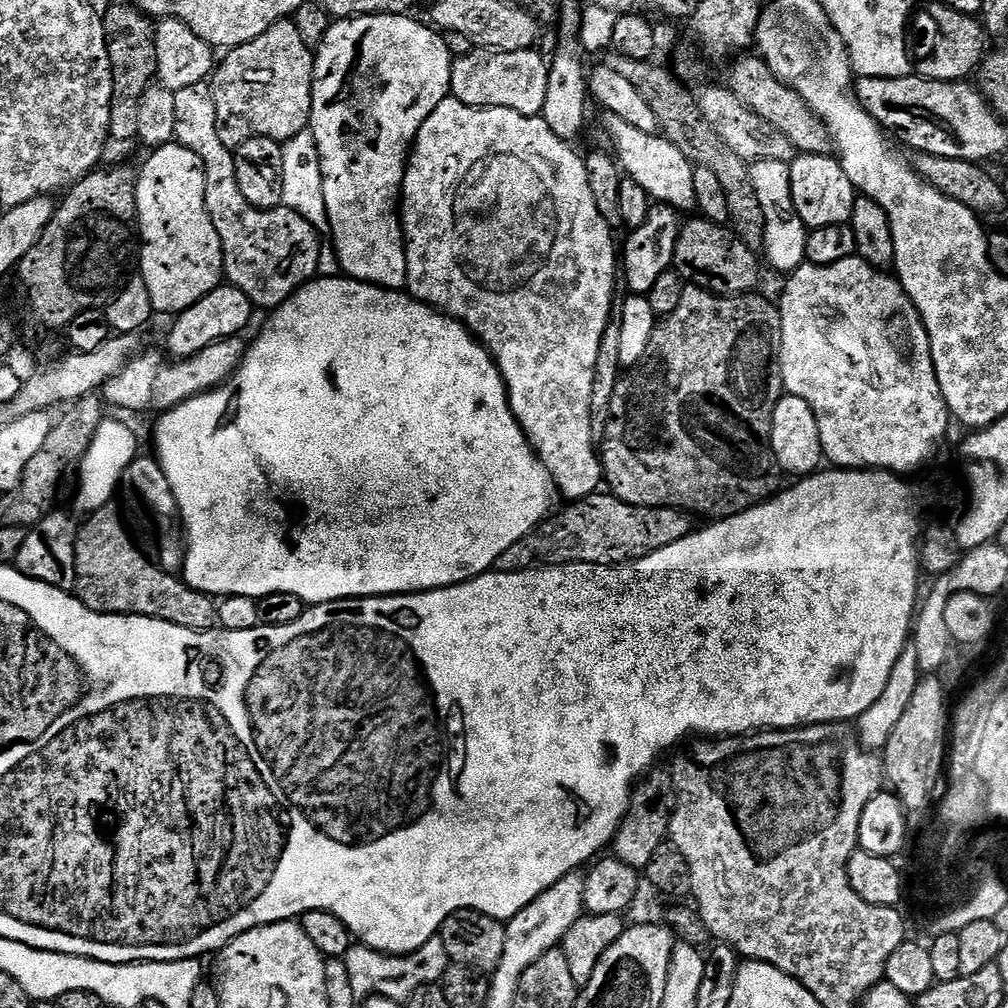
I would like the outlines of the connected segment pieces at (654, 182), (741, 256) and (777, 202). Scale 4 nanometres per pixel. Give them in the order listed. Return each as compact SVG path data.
M604 112L602 118L605 130L616 143L615 159L626 173L627 179L638 182L638 186L642 186L642 190L646 190L653 201L668 204L677 210L695 209L694 165L686 158L686 154L682 154L682 150L678 150L674 142L667 140L663 134L646 134L635 126L630 126L630 122L622 122L622 118L613 112Z
M703 218L685 219L674 246L672 268L689 285L715 292L717 296L739 296L753 291L760 280L757 253L731 227Z
M758 160L751 165L750 171L764 215L762 252L768 255L769 262L778 271L791 274L805 263L804 251L809 229L805 228L802 218L798 218L798 210L794 210L790 194L790 167L783 160Z

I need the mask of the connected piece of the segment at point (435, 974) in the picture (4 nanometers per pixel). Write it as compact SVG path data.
M439 935L432 936L430 942L426 942L408 956L390 956L387 952L375 952L365 944L357 943L342 959L346 970L349 971L356 999L360 1002L374 996L385 996L388 1000L406 1002L414 994L414 990L443 981L444 971L450 963L446 946L442 946Z

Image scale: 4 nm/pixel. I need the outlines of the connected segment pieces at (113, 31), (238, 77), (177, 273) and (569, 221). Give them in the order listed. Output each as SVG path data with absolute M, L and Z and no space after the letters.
M132 2L112 4L108 9L103 9L101 20L112 67L110 124L101 161L105 165L115 166L131 161L131 156L138 149L138 102L145 89L157 79L156 24L153 17L141 12Z
M295 19L279 20L268 30L258 34L258 38L225 51L223 56L224 61L215 65L210 77L210 87L218 118L218 138L222 138L226 147L234 150L251 136L283 142L309 127L312 118L312 79L316 61L313 49L308 48L306 42L302 42L302 34L298 34Z
M173 142L149 156L136 177L138 272L144 277L146 290L150 290L153 313L179 314L221 287L225 279L224 251L206 210L204 167L198 154Z
M449 98L443 100L435 110L430 114L430 118L426 118L426 122L418 130L416 135L416 143L410 149L410 155L407 165L404 169L404 187L402 189L402 223L404 226L404 249L406 250L406 266L408 267L408 282L406 285L407 291L415 300L422 301L423 304L428 304L431 308L438 308L441 312L445 312L448 316L453 316L454 319L460 321L481 344L487 348L488 353L496 361L498 370L504 379L504 385L508 391L508 405L514 414L514 418L519 422L520 429L524 431L527 437L528 444L536 453L536 459L540 461L543 468L548 471L548 479L552 481L555 491L560 492L565 497L565 501L571 502L581 500L587 496L597 495L599 486L601 487L604 480L604 466L600 462L597 445L592 439L592 431L590 430L590 389L594 383L594 366L598 362L598 350L602 346L602 334L608 325L608 318L614 311L612 305L612 291L616 288L616 280L618 284L618 244L612 241L613 225L606 222L606 218L602 218L602 214L598 214L598 205L594 203L594 193L590 190L590 182L586 182L586 166L584 165L584 156L581 153L576 153L572 149L573 145L569 141L558 138L558 134L554 134L554 130L550 130L550 126L544 121L543 115L527 116L526 114L518 114L518 110L510 110L509 108L475 108L474 106L466 106L461 100Z

